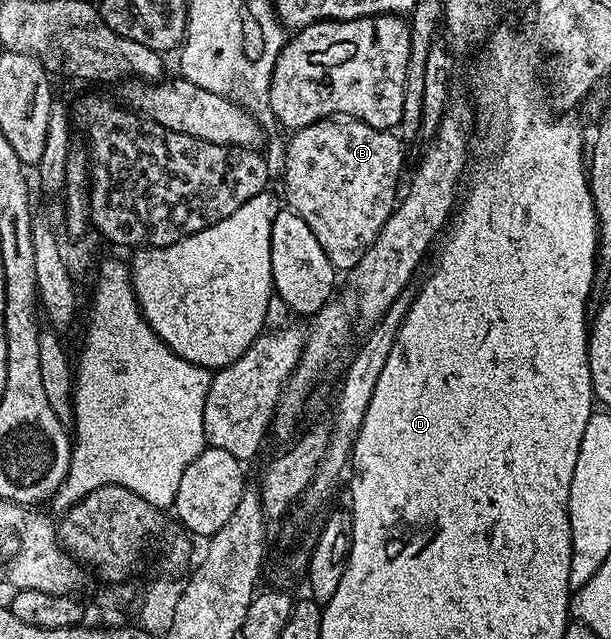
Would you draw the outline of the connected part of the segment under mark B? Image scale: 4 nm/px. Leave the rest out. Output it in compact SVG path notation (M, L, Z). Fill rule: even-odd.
M331 116L321 118L319 122L308 124L304 128L293 131L289 135L290 143L286 146L286 198L284 194L284 202L289 209L298 214L304 220L304 224L308 224L308 228L312 228L312 233L316 235L316 240L320 240L320 248L324 248L324 252L328 256L328 260L332 260L335 271L348 272L360 260L360 256L364 256L364 252L376 240L376 236L380 232L380 228L384 228L384 224L388 220L388 216L393 214L396 205L396 199L400 194L400 186L398 190L398 177L402 174L402 145L403 139L397 133L388 130L377 130L363 122L357 122L355 118Z

